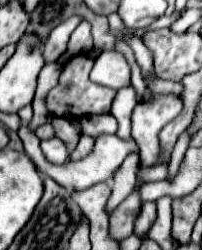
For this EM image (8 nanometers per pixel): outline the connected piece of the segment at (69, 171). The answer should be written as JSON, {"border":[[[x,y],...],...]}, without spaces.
{"border":[[[20,122],[18,136],[22,138],[22,142],[24,142],[24,152],[32,158],[32,162],[34,162],[36,168],[38,168],[38,172],[40,172],[42,176],[44,176],[44,174],[50,176],[52,180],[56,180],[58,184],[62,184],[62,186],[68,188],[68,190],[84,190],[84,188],[90,188],[92,184],[110,180],[112,174],[114,174],[114,172],[120,168],[120,164],[124,162],[126,154],[132,152],[132,150],[138,150],[134,140],[124,142],[124,140],[120,140],[120,138],[114,136],[114,134],[106,134],[106,136],[96,136],[94,148],[92,148],[92,152],[90,152],[86,158],[82,158],[82,160],[78,160],[78,162],[70,162],[70,164],[56,166],[56,164],[50,164],[50,162],[44,158],[44,154],[42,154],[42,150],[40,150],[40,142],[36,144],[38,138],[36,138],[36,134],[28,128],[28,122]]]}

